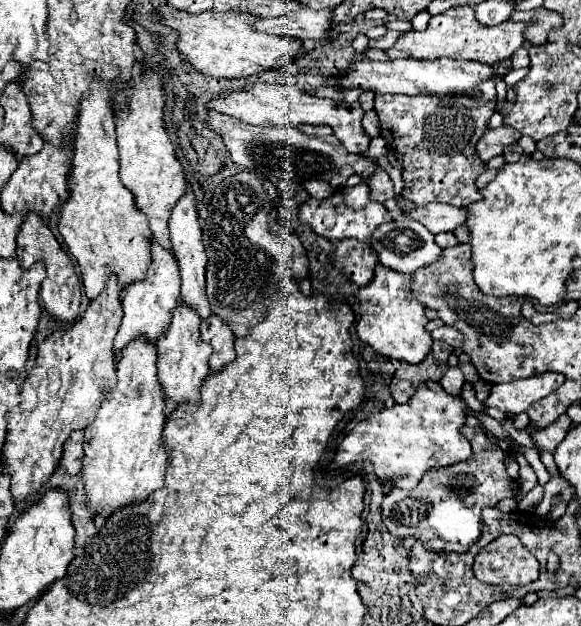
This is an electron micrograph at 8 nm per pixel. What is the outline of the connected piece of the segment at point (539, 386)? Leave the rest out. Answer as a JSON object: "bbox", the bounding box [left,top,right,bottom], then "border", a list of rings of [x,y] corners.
{"bbox":[483,373,565,415],"border":[[[543,373],[529,379],[509,381],[501,385],[493,385],[489,397],[483,401],[485,407],[495,407],[505,413],[519,415],[529,409],[535,401],[547,397],[551,391],[561,387],[565,381],[559,373]]]}

